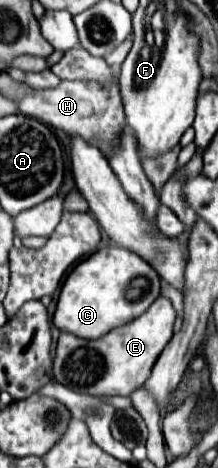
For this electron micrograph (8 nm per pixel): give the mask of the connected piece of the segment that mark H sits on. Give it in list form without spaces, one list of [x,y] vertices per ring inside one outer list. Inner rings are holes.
[[[62,80],[56,88],[32,90],[22,100],[18,100],[18,112],[30,118],[36,118],[44,124],[64,130],[66,134],[78,134],[98,146],[106,156],[110,152],[110,144],[124,130],[124,110],[120,102],[118,82],[100,84],[88,80]]]

